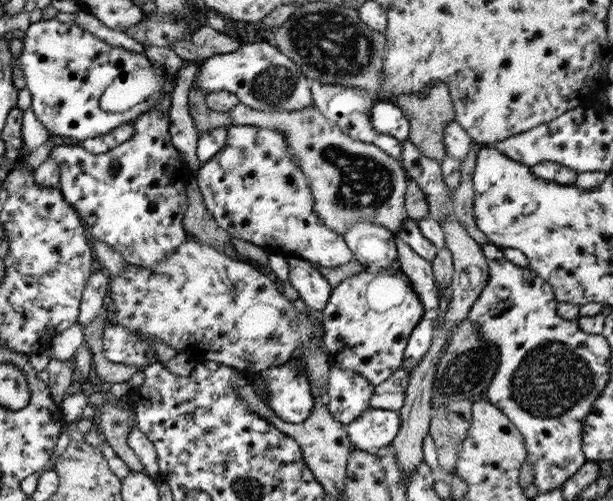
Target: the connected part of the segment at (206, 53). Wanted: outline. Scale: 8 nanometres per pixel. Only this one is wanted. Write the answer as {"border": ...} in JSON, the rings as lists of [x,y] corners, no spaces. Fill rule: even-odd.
{"border":[[[204,22],[204,26],[196,33],[169,46],[184,61],[201,61],[213,54],[228,54],[240,48],[239,38],[232,38],[220,31],[212,29]]]}

